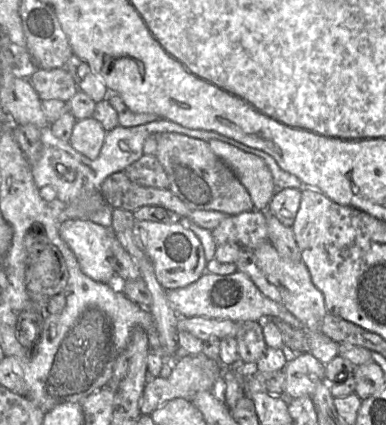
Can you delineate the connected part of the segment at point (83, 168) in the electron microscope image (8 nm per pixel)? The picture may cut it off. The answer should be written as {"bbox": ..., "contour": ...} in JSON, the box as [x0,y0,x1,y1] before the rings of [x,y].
{"bbox":[31,119,312,202],"contour":[[[158,119],[156,121],[134,127],[123,127],[118,125],[113,130],[107,132],[104,144],[99,156],[91,160],[77,152],[70,142],[63,141],[51,132],[50,126],[40,128],[42,150],[39,159],[31,165],[32,176],[38,188],[51,185],[57,190],[57,198],[62,202],[70,202],[75,199],[83,189],[96,189],[100,191],[103,181],[116,172],[123,172],[129,165],[140,159],[143,155],[143,144],[145,139],[152,134],[159,133],[178,133],[192,138],[200,139],[205,142],[219,140],[229,143],[244,152],[252,153],[260,157],[269,167],[277,189],[295,188],[300,191],[312,189],[304,184],[299,178],[283,170],[273,157],[262,150],[244,145],[232,138],[224,136],[214,131],[189,129],[176,124],[170,120]]]}

